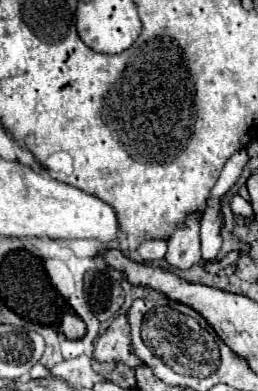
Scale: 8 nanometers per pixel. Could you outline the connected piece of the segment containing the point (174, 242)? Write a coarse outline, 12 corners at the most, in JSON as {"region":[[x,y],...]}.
{"region":[[204,210],[188,212],[168,240],[166,260],[178,268],[200,262]]}

